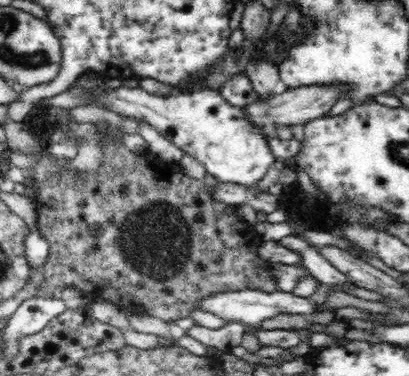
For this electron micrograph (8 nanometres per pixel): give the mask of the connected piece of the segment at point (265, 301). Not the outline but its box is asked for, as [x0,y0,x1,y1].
[199,288,320,328]

